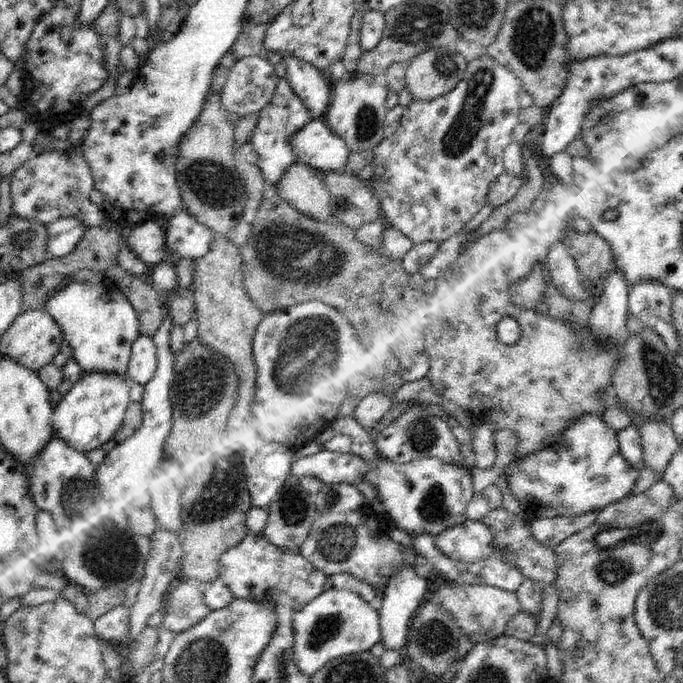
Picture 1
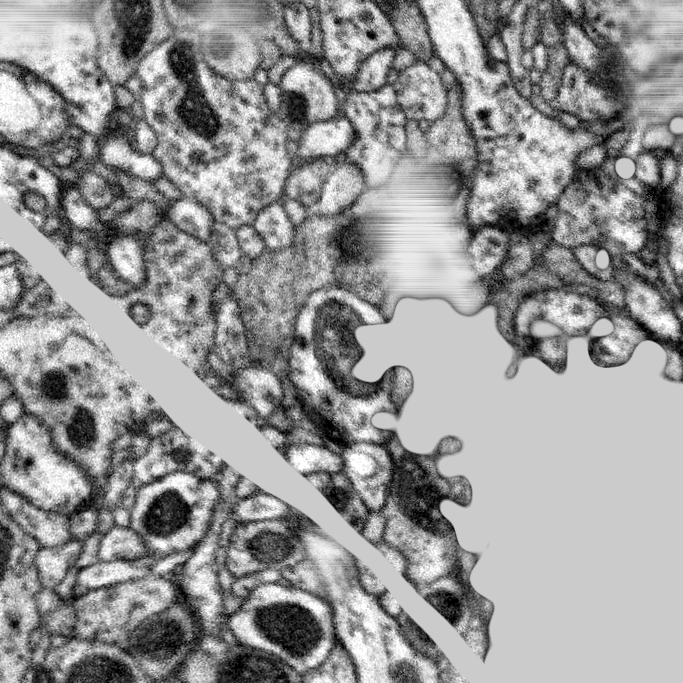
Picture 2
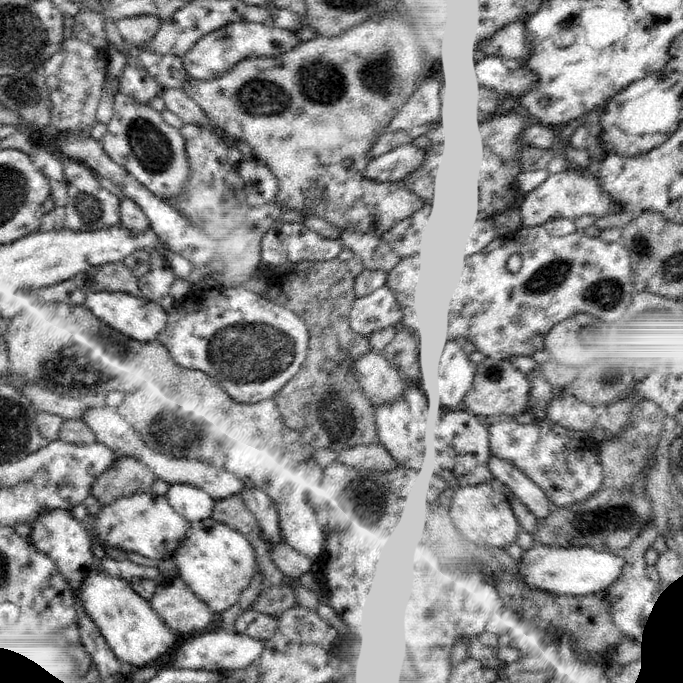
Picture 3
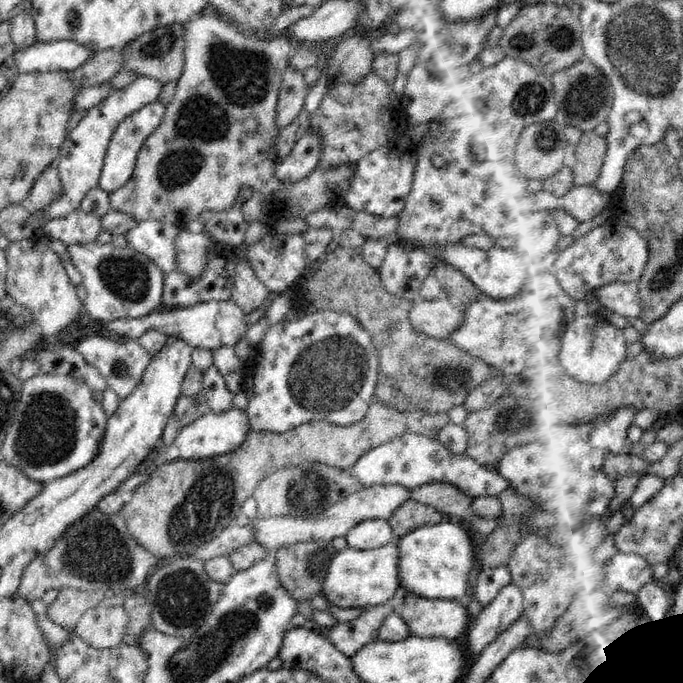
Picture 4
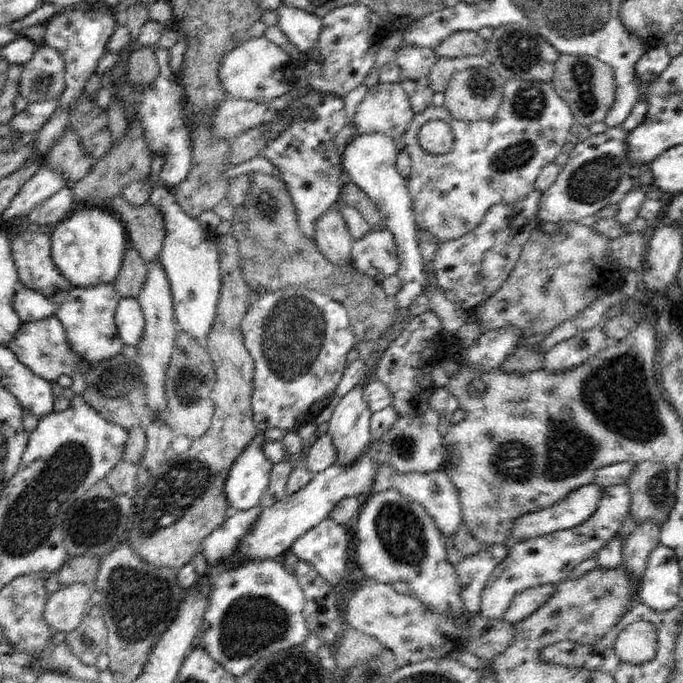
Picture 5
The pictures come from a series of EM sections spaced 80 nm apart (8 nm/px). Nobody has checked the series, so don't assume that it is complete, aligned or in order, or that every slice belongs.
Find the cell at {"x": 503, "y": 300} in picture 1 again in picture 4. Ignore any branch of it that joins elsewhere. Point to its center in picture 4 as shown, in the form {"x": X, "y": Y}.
{"x": 217, "y": 138}

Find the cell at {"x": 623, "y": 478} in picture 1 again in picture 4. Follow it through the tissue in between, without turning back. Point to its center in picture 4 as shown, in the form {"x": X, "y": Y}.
{"x": 120, "y": 161}

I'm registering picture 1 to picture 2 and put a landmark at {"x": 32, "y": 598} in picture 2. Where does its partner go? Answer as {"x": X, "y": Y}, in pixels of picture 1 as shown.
{"x": 561, "y": 597}

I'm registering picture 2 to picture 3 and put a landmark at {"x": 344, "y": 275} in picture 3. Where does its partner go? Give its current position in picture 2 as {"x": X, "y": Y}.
{"x": 250, "y": 274}

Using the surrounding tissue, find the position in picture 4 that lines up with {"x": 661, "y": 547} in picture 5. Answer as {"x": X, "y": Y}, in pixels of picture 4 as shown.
{"x": 76, "y": 52}

